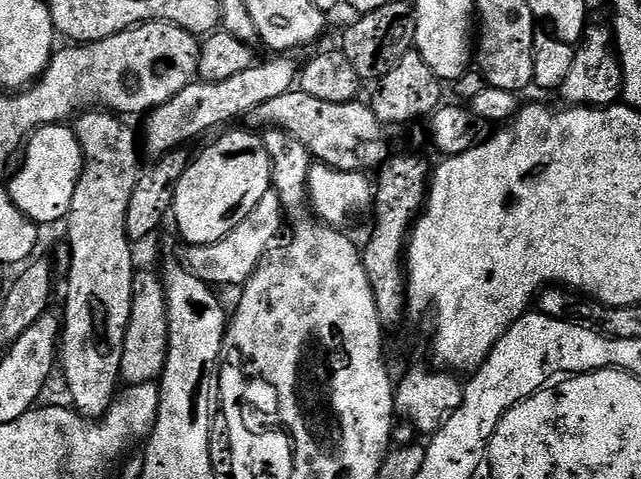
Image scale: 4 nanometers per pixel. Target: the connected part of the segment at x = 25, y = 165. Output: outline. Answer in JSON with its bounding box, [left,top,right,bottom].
[6,122,84,226]

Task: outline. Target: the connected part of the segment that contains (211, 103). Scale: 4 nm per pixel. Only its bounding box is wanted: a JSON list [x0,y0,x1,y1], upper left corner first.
[143,54,298,158]

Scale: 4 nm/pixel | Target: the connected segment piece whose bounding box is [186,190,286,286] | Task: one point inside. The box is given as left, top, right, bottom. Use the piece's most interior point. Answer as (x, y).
(232, 260)

